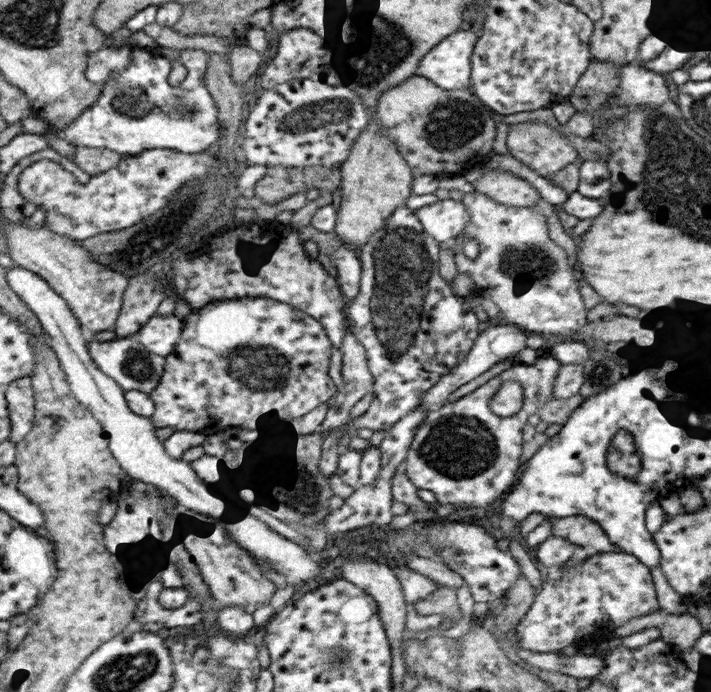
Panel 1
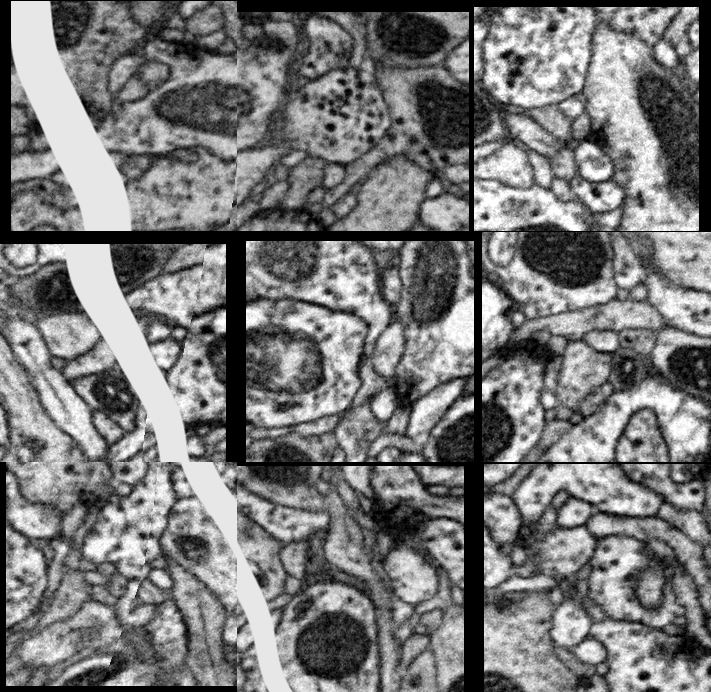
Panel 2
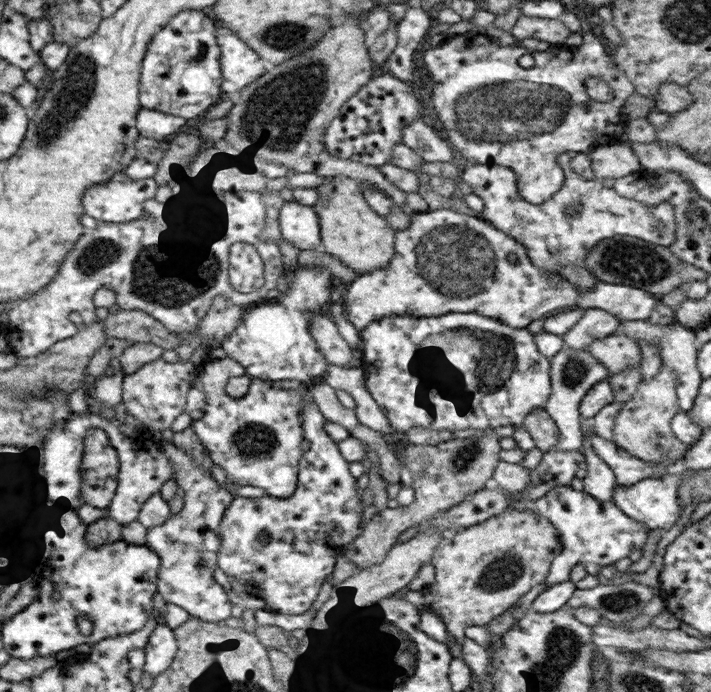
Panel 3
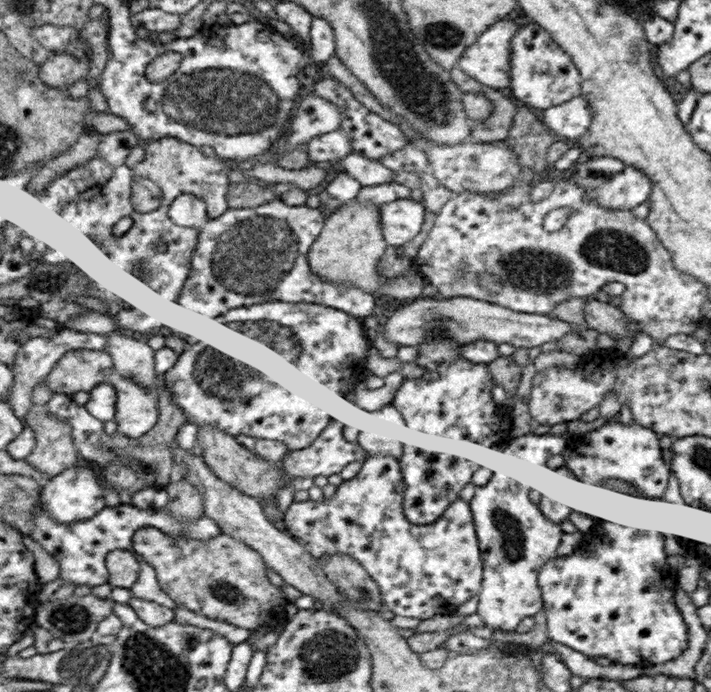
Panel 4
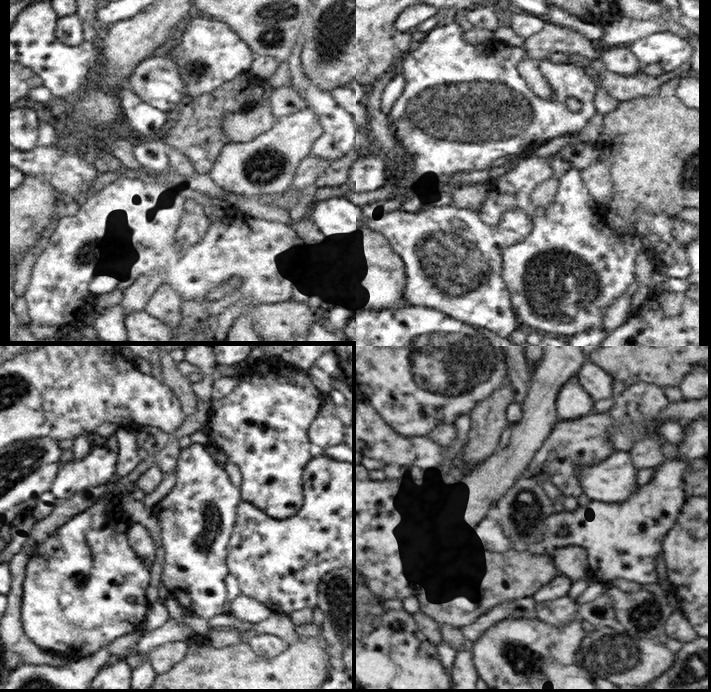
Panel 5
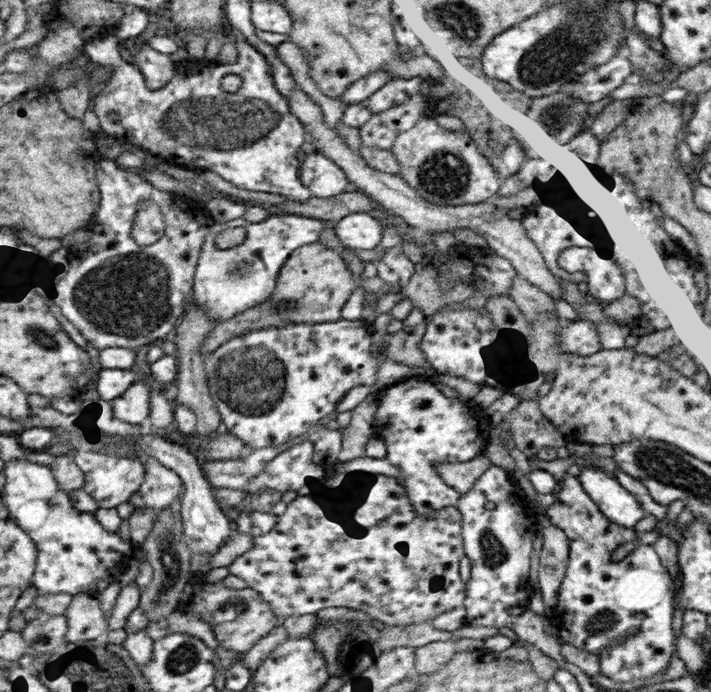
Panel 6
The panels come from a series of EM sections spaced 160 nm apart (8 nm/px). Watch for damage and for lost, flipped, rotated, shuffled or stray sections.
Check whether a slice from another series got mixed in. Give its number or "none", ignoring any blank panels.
none

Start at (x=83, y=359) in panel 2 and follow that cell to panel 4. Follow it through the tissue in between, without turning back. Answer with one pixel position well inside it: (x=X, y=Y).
(x=81, y=371)

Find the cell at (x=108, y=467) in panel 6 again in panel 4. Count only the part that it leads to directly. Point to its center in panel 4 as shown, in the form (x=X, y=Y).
(x=76, y=496)

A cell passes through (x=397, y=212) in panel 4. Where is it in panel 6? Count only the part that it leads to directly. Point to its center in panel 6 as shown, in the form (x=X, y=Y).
(x=358, y=232)

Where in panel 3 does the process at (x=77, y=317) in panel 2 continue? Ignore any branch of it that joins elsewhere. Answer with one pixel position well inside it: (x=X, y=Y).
(x=594, y=323)

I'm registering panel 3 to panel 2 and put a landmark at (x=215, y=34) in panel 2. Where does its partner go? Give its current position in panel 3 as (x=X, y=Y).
(x=532, y=37)

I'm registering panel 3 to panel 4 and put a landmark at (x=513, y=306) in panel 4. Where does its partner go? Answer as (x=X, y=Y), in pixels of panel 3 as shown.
(x=199, y=311)

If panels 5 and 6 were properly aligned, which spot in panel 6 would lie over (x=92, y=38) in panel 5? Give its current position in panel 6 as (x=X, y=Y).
(x=636, y=37)

